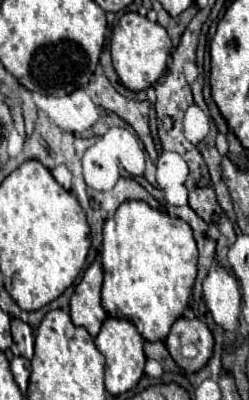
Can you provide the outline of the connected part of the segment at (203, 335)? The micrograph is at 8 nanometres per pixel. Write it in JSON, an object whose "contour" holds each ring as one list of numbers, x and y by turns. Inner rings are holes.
{"contour":[[181,316,181,318,171,326,171,332,169,332,165,344,167,344,167,350,169,350,169,354,173,356,173,360,175,360,187,374,201,370,201,368,207,364,207,360,211,358,211,352,213,352,213,336,211,336,207,324,201,322,199,318,183,318,183,316],[185,342,191,342,191,344,195,344,195,346,199,348,199,356,197,356,197,358,187,360,187,358,181,356,181,346,183,346]]}

